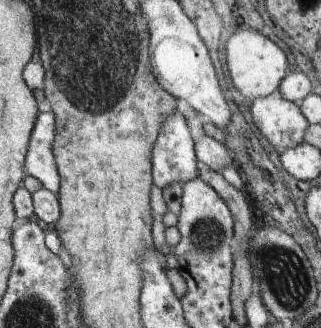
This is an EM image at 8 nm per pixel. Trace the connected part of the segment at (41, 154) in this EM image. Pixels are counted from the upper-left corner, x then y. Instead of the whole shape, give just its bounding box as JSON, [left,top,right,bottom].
[25,111,60,194]

